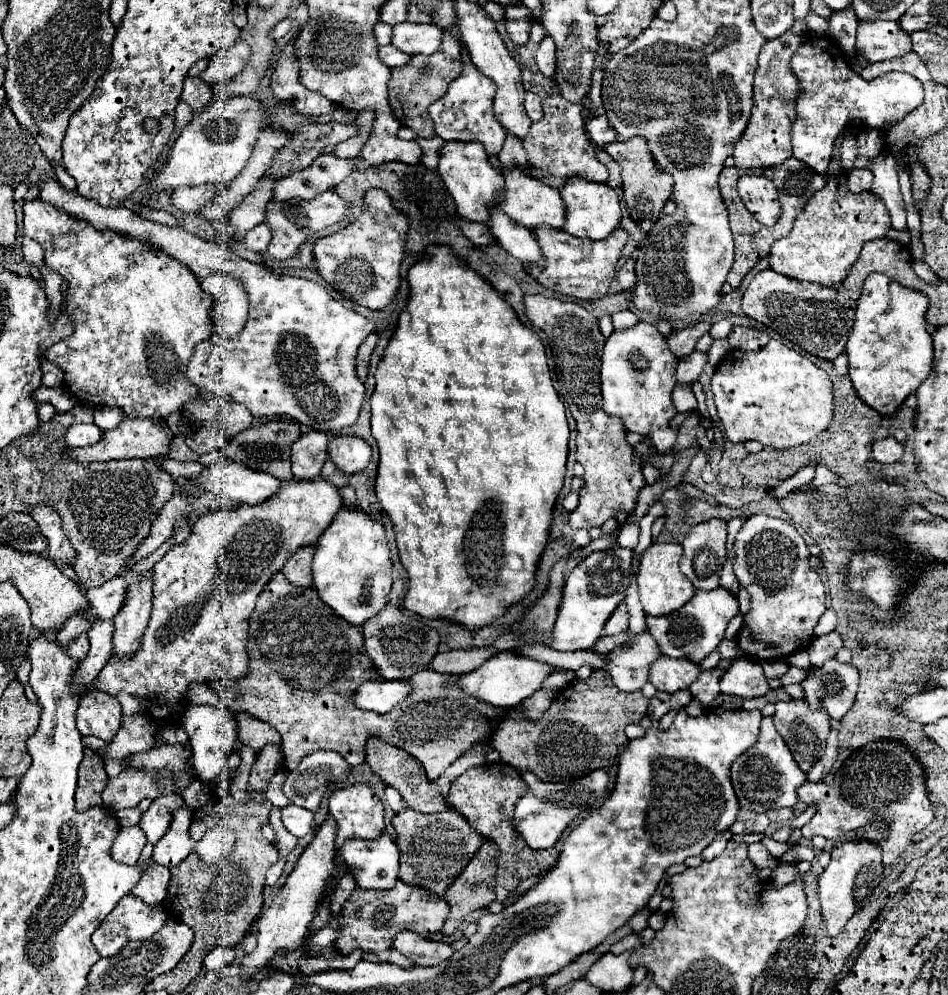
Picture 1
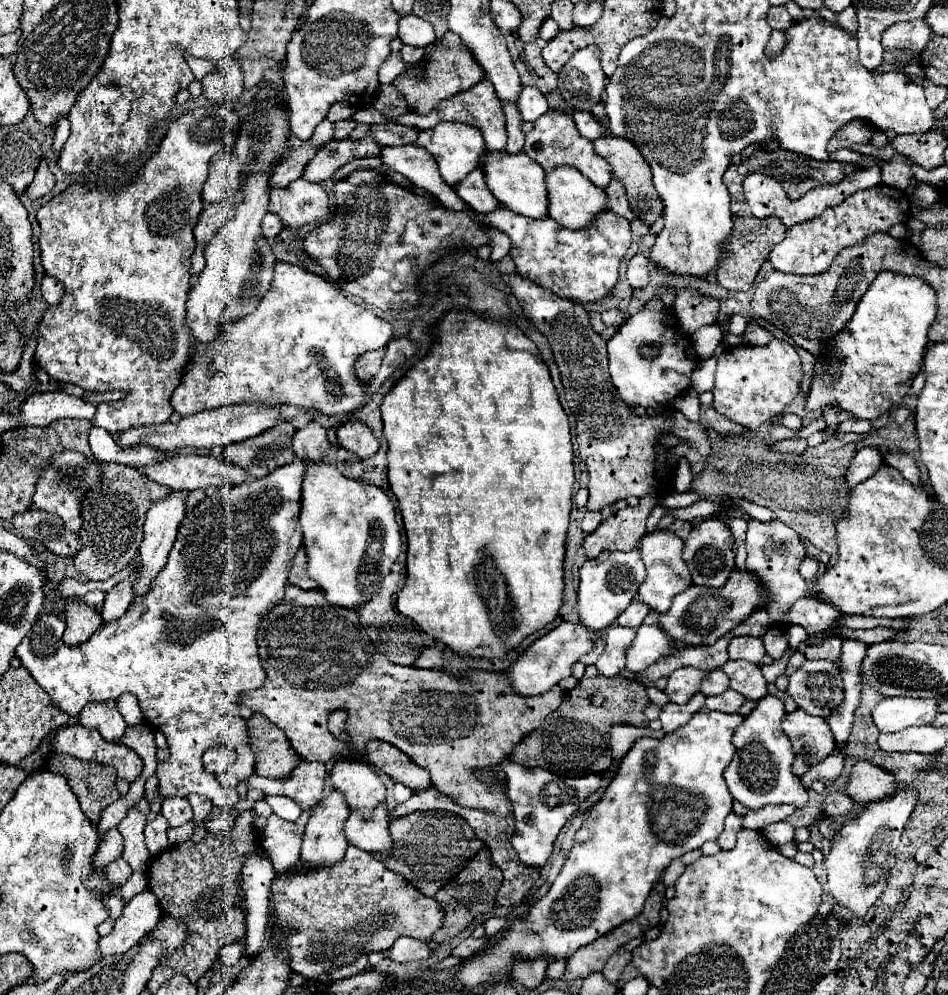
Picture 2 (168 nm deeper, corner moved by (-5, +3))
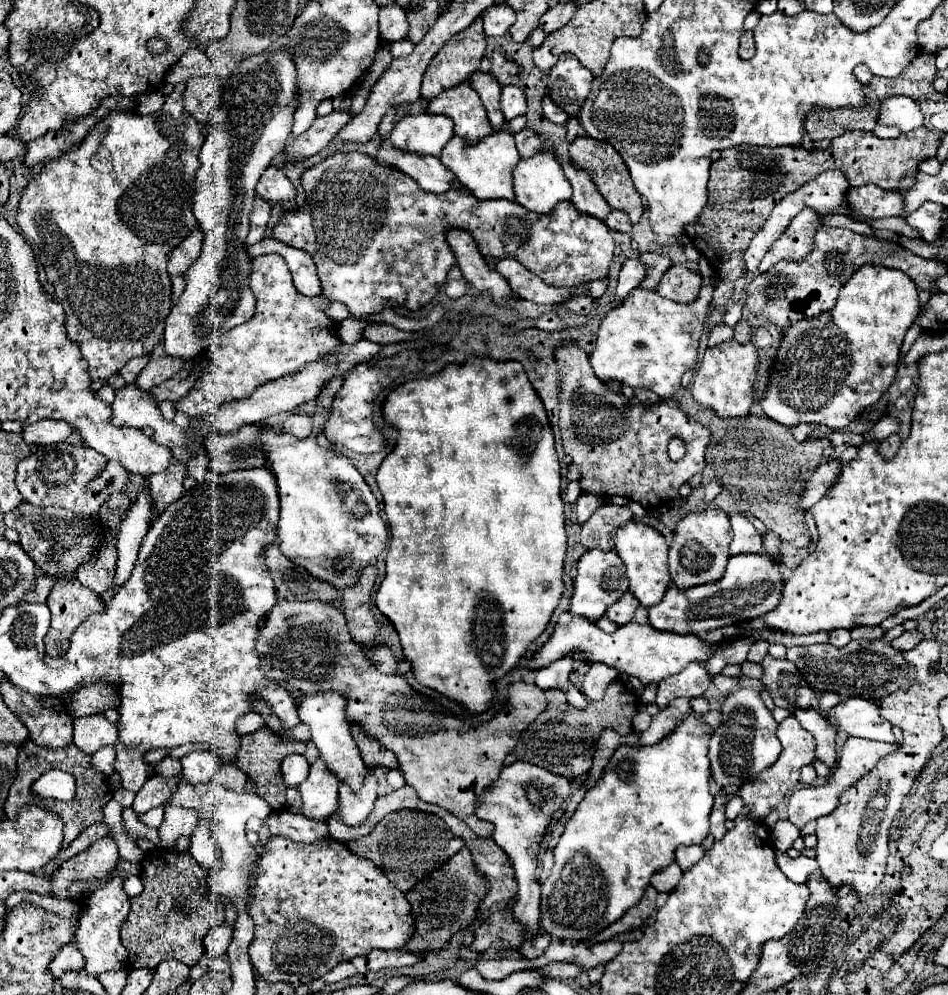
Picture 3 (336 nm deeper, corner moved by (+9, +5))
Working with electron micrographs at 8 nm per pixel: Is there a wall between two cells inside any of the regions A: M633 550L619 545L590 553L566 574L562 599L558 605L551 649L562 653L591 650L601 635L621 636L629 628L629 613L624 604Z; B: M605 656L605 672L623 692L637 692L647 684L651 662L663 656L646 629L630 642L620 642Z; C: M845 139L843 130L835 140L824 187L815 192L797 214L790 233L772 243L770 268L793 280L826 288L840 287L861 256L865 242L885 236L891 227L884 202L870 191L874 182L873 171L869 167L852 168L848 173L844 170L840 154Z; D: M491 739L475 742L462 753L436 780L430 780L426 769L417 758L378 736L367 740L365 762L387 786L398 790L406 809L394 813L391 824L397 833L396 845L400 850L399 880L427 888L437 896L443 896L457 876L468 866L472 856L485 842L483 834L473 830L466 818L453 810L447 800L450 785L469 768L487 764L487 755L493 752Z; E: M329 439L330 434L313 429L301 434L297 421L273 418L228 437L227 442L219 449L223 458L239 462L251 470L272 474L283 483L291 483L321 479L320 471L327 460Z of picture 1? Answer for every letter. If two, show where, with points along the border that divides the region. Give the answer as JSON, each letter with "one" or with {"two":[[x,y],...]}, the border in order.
{"A":{"two":[[622,600],[604,622],[602,634]]},"B":"one","C":{"two":[[847,173],[845,179],[847,187],[851,191],[869,191]]},"D":{"two":[[406,807],[408,806],[411,809],[426,814],[451,807]]},"E":{"two":[[301,434],[290,447],[290,468],[293,480]]}}

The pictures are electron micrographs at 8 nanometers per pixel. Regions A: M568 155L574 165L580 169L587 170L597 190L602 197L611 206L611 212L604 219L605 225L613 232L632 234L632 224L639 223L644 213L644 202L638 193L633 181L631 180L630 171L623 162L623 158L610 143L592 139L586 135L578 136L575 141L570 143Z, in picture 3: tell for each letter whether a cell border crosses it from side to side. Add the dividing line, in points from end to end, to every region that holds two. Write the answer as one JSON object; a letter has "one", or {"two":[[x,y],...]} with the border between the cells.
{"A":{"two":[[612,209],[617,208],[622,211],[628,217],[631,224]]}}

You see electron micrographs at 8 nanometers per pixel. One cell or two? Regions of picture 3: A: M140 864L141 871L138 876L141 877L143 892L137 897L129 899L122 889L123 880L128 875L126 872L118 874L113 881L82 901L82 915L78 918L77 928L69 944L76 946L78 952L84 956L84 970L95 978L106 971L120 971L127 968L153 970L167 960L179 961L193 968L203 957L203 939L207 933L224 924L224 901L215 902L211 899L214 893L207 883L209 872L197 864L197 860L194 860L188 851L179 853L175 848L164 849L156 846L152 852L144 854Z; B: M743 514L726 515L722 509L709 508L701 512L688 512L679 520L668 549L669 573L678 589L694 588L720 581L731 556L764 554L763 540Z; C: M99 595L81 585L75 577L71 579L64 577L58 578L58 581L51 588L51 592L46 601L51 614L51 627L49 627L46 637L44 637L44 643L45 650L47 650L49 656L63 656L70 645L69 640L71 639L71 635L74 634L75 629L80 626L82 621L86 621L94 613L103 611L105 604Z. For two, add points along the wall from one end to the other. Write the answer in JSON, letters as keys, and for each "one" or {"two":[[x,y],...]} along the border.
{"A":{"two":[[130,899],[128,913],[119,928],[120,942],[127,952],[127,967]]},"B":{"two":[[729,516],[731,539],[728,552],[731,555]]},"C":"one"}

